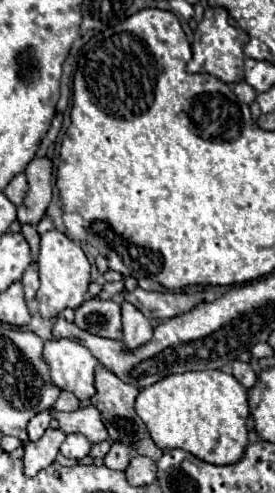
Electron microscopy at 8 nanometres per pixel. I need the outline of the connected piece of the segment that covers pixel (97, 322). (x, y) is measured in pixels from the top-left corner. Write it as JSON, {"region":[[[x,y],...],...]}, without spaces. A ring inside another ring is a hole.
{"region":[[[90,298],[76,310],[74,324],[90,334],[122,340],[122,320],[120,320],[120,304],[114,300]]]}

